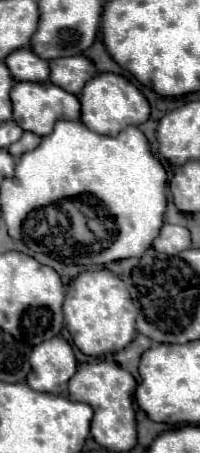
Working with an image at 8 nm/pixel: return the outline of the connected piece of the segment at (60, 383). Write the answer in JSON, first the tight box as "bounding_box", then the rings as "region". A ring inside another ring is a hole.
{"bounding_box":[26,335,76,393],"region":[[[56,335],[32,349],[32,371],[26,377],[28,385],[36,391],[64,393],[70,377],[76,373],[76,357],[70,343]]]}

